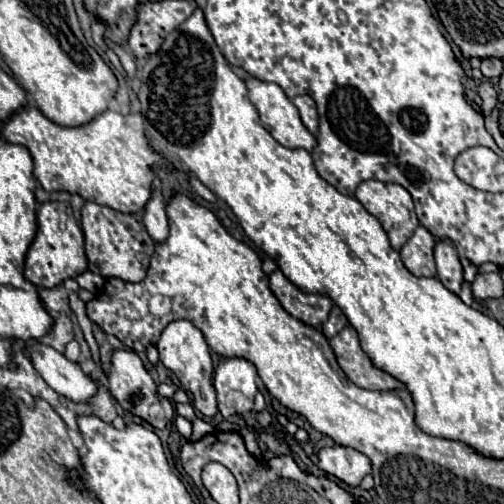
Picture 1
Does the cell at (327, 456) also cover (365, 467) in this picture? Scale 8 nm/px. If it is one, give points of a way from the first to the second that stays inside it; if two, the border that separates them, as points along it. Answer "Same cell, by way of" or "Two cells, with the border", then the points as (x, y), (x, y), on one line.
Same cell, by way of (332, 454), (346, 470)

